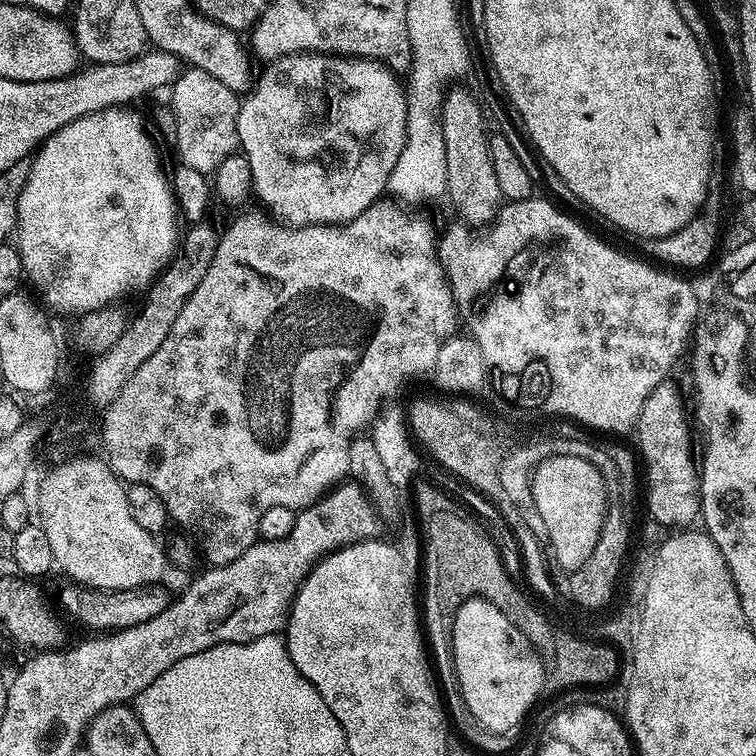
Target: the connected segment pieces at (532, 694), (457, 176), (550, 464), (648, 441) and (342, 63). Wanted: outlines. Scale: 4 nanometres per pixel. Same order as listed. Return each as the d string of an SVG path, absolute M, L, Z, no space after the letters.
M468 600L458 610L452 627L452 663L456 666L458 695L484 728L508 734L524 720L532 703L545 691L543 660L526 638L485 600Z
M456 86L445 95L440 125L442 126L442 138L446 142L446 174L448 175L447 199L452 199L452 204L456 207L456 212L461 216L465 225L473 229L480 230L491 225L496 219L498 209L502 204L498 178L494 178L494 168L490 153L490 132L484 129L486 124L486 112L481 101L475 95L472 96L466 89Z
M551 456L536 467L532 476L532 492L545 523L544 536L552 547L551 559L556 559L557 566L565 568L568 574L579 571L586 558L594 552L594 546L598 546L600 527L604 524L604 515L608 513L608 487L602 474L586 462L586 458Z
M665 382L659 384L652 393L650 394L650 398L646 398L646 402L642 406L642 414L638 419L636 419L636 426L634 429L634 437L636 436L636 440L640 443L640 452L644 455L644 464L648 467L648 512L653 516L654 519L657 520L660 524L665 524L666 527L672 528L668 530L680 530L685 526L691 525L688 524L692 519L699 517L701 515L700 510L700 473L698 471L698 460L692 457L692 428L688 425L688 412L684 409L684 400L680 397L680 392L678 389L672 385L672 382Z
M295 52L293 56L277 56L267 65L264 73L255 77L250 91L243 97L238 114L239 147L244 157L250 162L250 174L255 199L261 200L270 209L273 217L292 226L306 224L345 224L358 214L362 214L370 205L385 195L388 179L398 162L398 154L402 154L402 146L406 142L406 122L408 121L408 97L405 85L392 73L389 65L371 58L355 56L339 56L326 52Z

